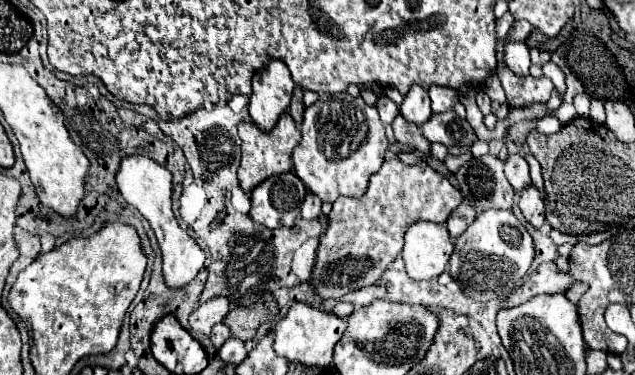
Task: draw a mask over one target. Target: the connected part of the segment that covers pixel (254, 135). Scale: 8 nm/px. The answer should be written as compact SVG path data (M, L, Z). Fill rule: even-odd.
M282 113L276 127L268 133L260 131L254 123L240 123L238 135L242 139L242 159L240 159L240 167L238 167L238 179L240 179L240 187L244 191L252 191L266 177L280 175L280 173L286 173L292 169L292 149L300 143L300 131L288 113Z

